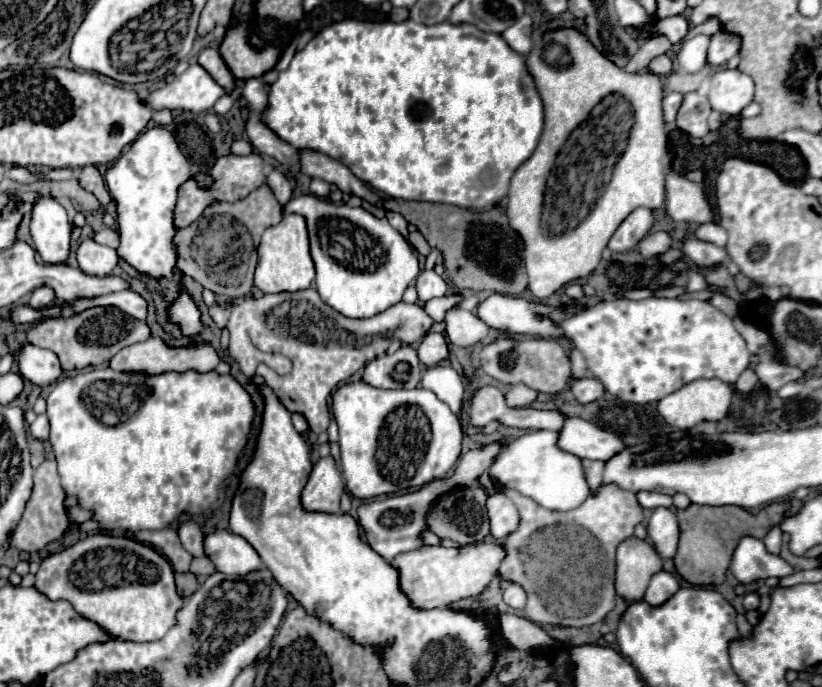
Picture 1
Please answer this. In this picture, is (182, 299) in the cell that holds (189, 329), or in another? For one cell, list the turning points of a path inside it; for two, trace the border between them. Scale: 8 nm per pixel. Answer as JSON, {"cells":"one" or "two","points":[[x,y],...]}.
{"cells":"one","points":[[189,314]]}

